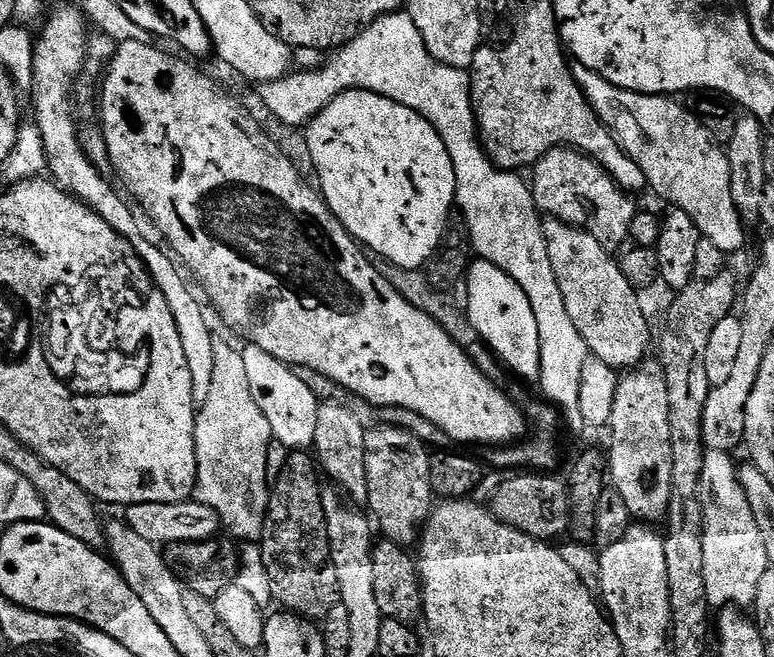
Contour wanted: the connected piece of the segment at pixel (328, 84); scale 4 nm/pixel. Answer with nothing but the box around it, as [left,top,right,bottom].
[259,10,510,200]

